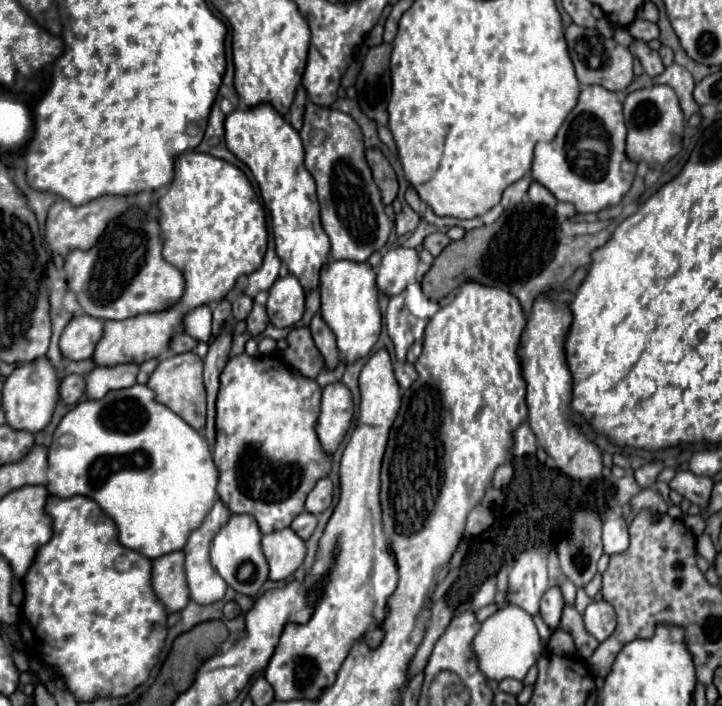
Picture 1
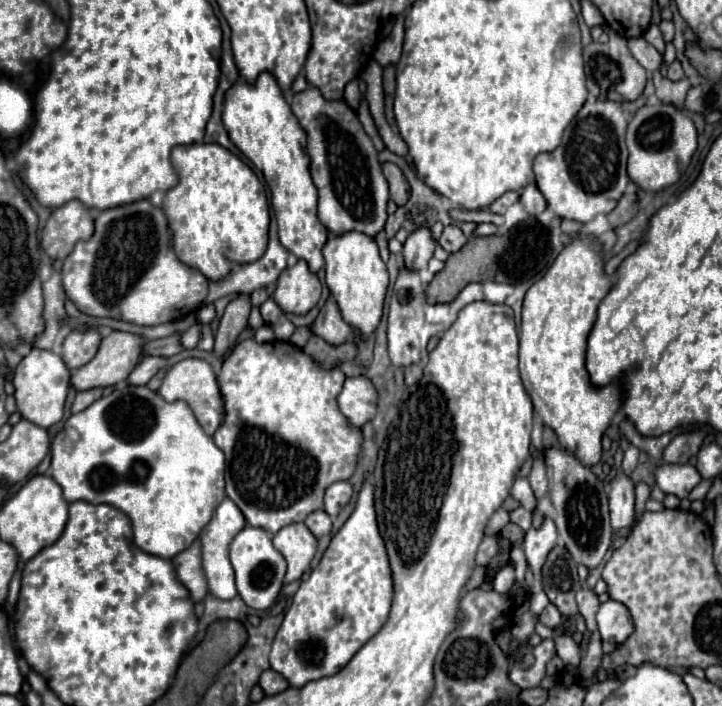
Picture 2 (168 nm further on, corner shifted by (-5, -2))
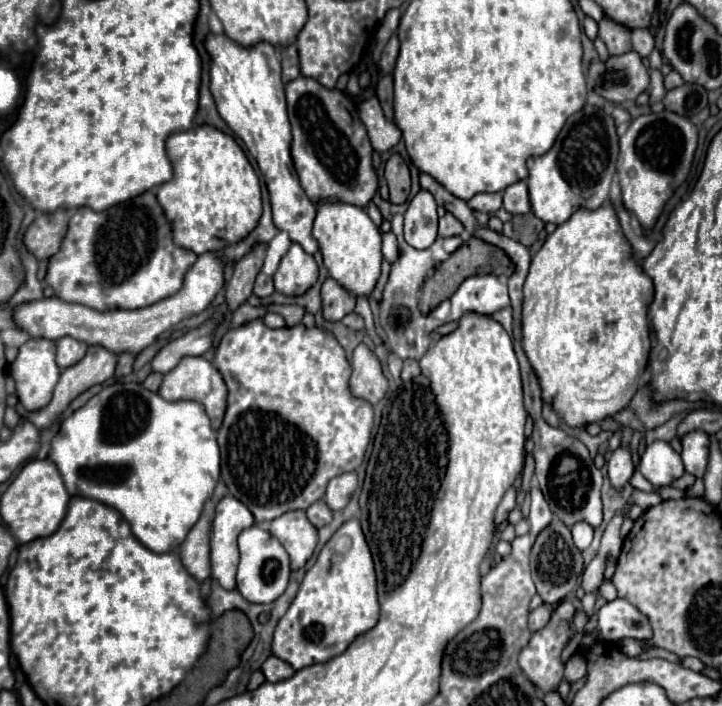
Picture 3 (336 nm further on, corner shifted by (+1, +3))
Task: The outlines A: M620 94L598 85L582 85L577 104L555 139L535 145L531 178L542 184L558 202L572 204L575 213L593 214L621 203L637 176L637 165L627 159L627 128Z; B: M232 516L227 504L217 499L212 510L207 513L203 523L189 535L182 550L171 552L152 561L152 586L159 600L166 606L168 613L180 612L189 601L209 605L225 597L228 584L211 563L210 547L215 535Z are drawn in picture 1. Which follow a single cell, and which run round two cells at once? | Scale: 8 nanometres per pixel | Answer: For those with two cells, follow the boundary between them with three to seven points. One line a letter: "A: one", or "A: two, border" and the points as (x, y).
A: one
B: two, border (182, 550), (185, 557), (183, 565), (190, 600)

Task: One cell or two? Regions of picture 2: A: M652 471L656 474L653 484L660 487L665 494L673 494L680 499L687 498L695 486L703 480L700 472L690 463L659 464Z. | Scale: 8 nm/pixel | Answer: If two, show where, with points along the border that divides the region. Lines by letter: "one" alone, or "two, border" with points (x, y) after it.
A: one

